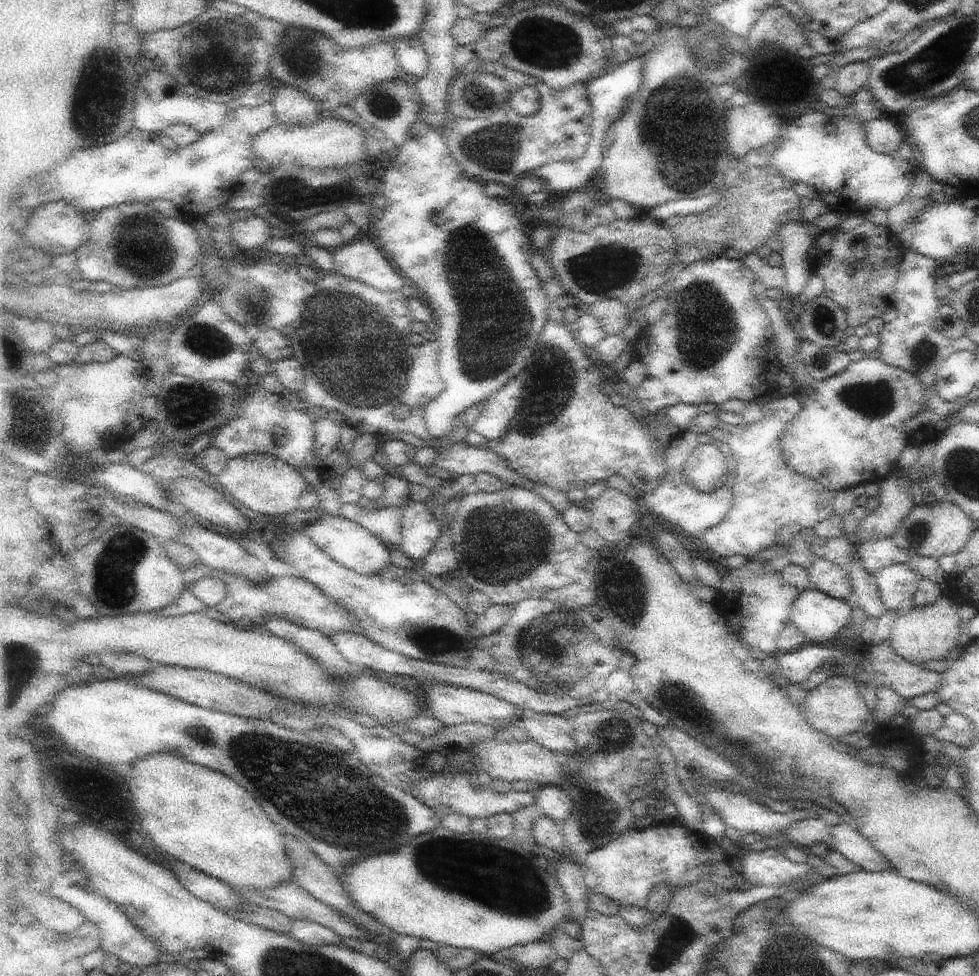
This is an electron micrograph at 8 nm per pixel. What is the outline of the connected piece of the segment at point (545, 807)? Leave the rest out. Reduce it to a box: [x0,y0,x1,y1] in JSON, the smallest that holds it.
[532,785,574,821]

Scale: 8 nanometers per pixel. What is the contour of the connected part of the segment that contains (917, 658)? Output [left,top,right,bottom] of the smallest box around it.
[890,593,962,664]

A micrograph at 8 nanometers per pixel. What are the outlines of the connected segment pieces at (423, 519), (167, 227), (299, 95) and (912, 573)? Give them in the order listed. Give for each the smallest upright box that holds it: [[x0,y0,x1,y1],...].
[[398,500,443,565],[74,202,202,290],[273,86,322,126],[876,563,922,611]]

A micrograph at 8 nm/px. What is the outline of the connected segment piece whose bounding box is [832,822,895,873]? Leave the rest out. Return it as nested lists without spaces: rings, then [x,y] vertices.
[[[841,822],[833,826],[832,832],[832,850],[838,851],[848,860],[852,860],[858,868],[871,873],[895,870],[890,861],[862,835],[858,834],[852,824]]]

